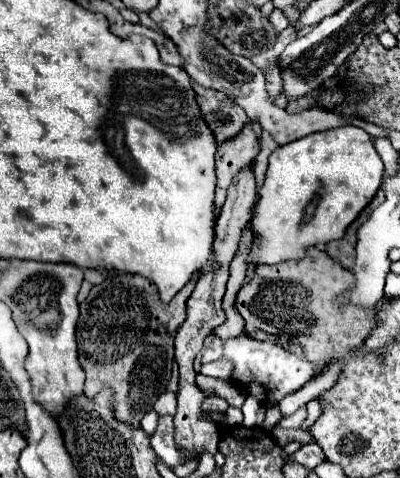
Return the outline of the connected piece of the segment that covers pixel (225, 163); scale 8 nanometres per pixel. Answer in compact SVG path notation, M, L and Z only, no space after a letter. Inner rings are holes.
M245 125L245 129L235 137L217 147L215 153L215 171L217 171L217 187L215 187L215 215L219 215L227 189L233 183L235 175L253 163L257 157L257 135L253 133L251 125Z

